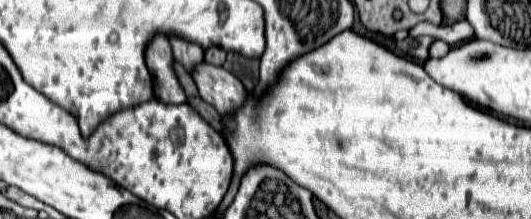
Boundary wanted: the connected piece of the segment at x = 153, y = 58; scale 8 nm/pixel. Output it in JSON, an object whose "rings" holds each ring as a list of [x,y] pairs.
{"rings":[[[156,34],[148,42],[144,56],[146,56],[146,66],[150,68],[152,78],[154,78],[156,98],[164,104],[184,104],[186,94],[180,88],[178,78],[172,68],[174,56],[172,56],[172,48],[170,48],[168,38],[164,34]]]}

